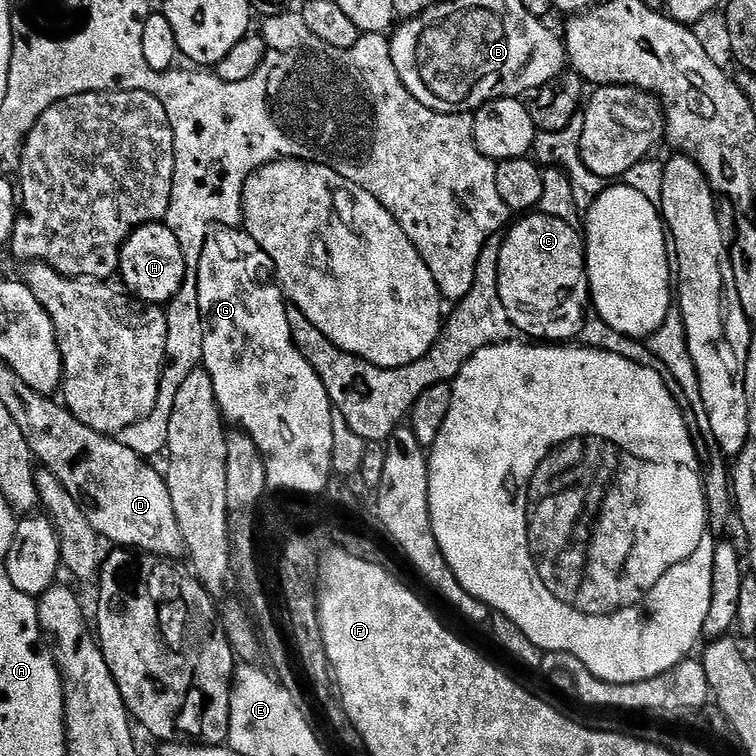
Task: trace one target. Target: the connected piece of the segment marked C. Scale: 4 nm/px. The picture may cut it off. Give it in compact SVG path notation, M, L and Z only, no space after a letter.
M540 211L525 215L518 223L515 221L509 227L511 230L503 244L500 244L504 266L512 266L512 280L504 280L500 284L505 304L492 309L492 340L488 340L490 345L514 342L526 337L546 342L572 342L583 332L588 312L590 316L592 299L585 239L562 217L554 214L549 216Z

